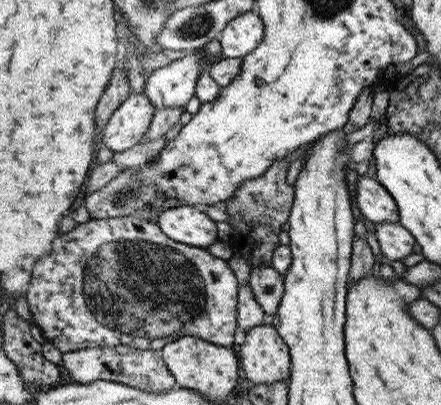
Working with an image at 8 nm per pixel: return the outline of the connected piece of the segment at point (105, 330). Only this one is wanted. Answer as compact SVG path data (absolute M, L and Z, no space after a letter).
M136 215L106 219L91 218L84 224L78 224L74 231L56 239L50 254L42 256L36 261L32 275L31 287L25 291L25 297L32 312L31 319L41 330L44 339L52 343L61 353L88 348L105 348L107 345L134 346L160 352L164 345L185 335L200 336L200 339L208 340L210 343L225 348L232 348L234 345L234 335L236 335L239 324L239 321L236 321L236 293L239 291L238 281L236 281L232 269L228 267L228 263L222 261L221 258L212 257L207 248L192 247L190 244L178 243L176 240L170 239L157 223L151 223Z

